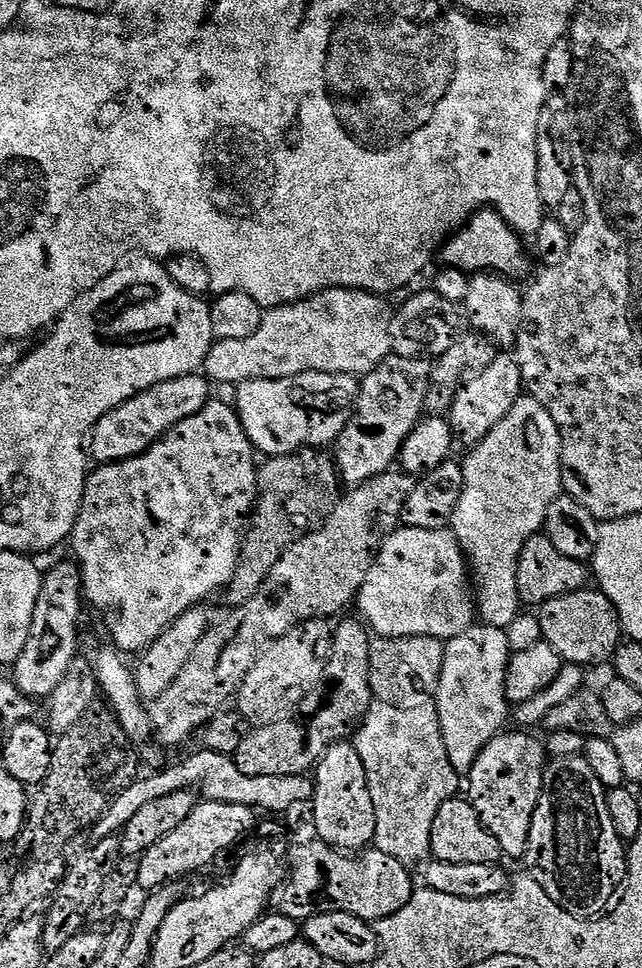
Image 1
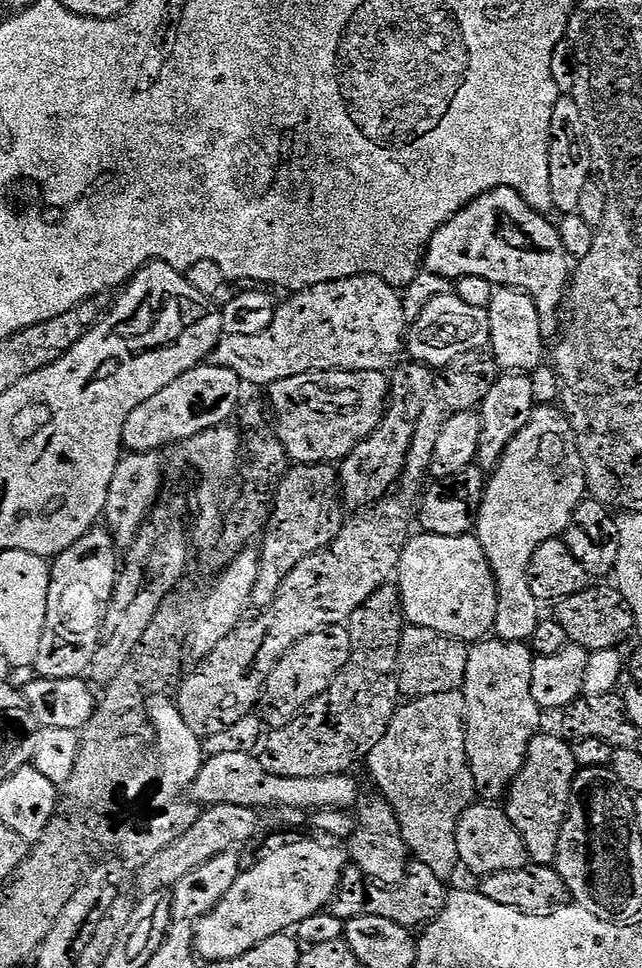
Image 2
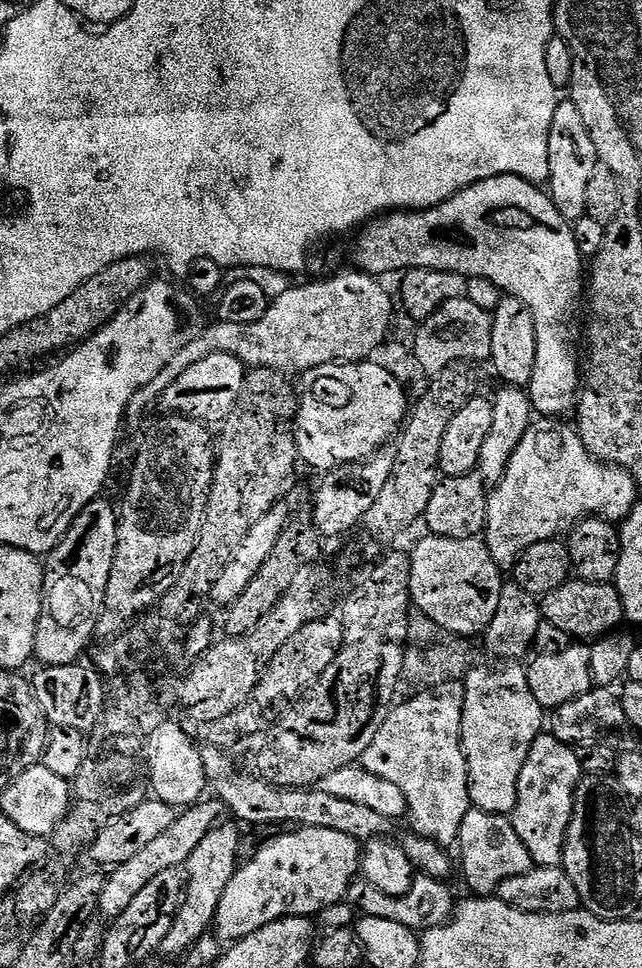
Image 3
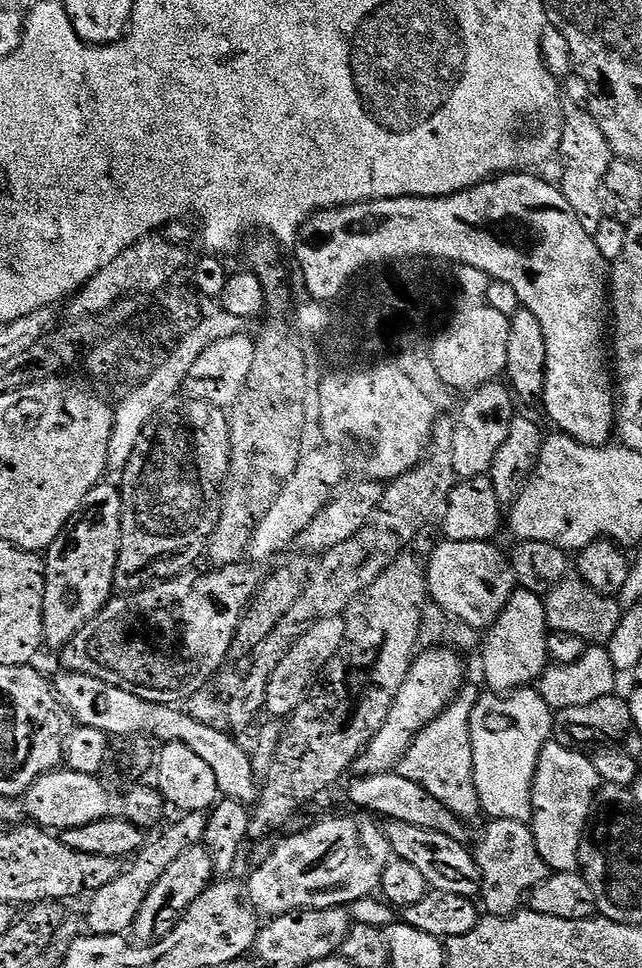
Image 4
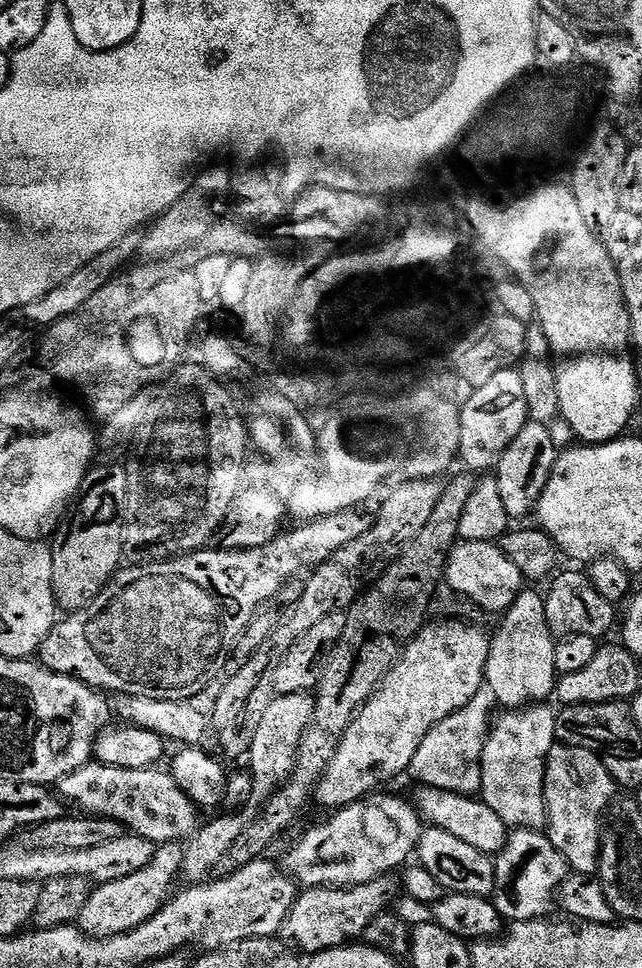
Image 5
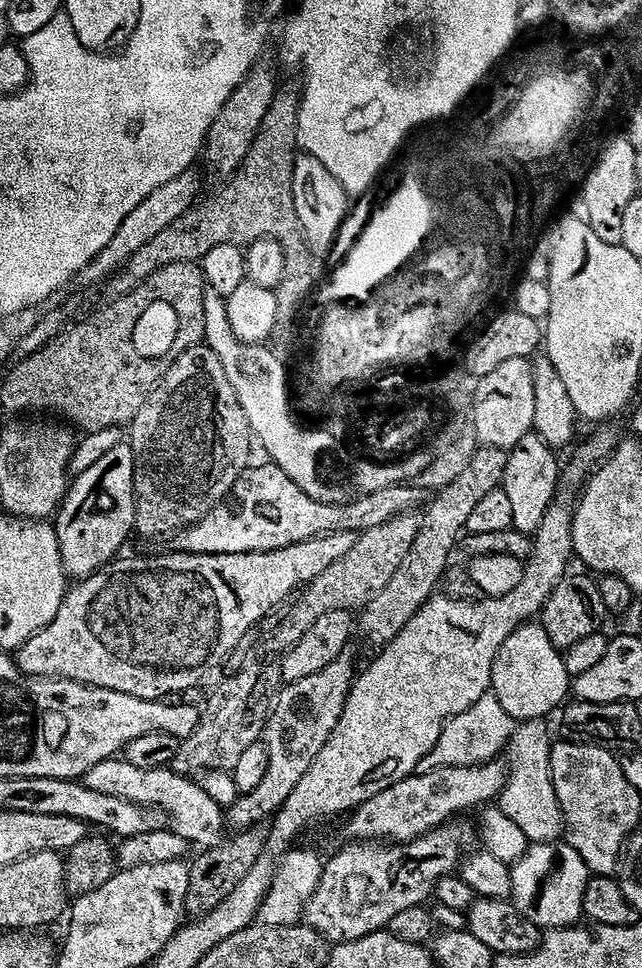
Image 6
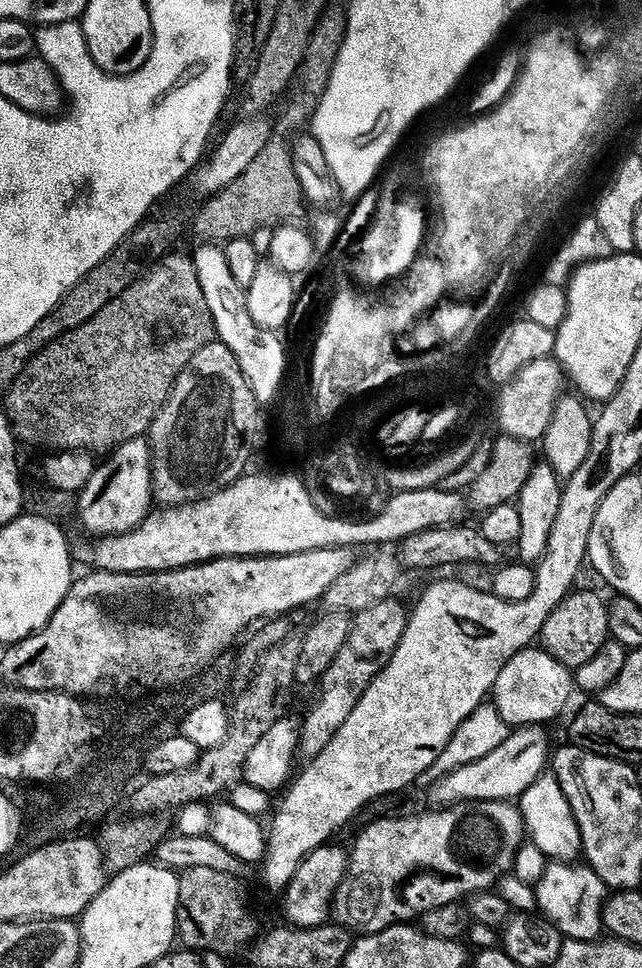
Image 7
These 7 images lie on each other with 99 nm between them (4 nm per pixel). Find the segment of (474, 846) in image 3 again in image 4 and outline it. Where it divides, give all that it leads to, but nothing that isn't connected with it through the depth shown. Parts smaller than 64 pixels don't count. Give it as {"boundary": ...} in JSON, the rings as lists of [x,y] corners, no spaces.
{"boundary":[[[523,820],[488,822],[480,836],[480,845],[475,845],[474,855],[480,867],[479,899],[488,916],[513,915],[525,903],[529,892],[550,875],[546,862],[538,854],[531,827]]]}

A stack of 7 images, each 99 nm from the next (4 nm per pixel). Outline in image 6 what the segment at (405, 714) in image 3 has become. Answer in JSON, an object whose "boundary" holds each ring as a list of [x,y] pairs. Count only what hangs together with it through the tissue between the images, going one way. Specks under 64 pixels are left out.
{"boundary":[[[490,691],[470,710],[458,714],[442,730],[442,738],[438,738],[438,746],[434,746],[432,753],[421,762],[421,773],[433,772],[440,768],[475,768],[478,764],[495,761],[496,755],[503,753],[516,733],[518,722],[502,710],[502,702]]]}

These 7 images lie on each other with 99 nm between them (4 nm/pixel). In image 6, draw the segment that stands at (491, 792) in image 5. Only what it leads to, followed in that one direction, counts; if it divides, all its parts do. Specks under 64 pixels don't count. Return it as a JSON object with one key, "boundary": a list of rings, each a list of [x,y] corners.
{"boundary":[[[529,720],[521,723],[517,727],[516,733],[512,736],[512,741],[506,749],[508,756],[508,785],[502,788],[498,797],[498,808],[502,816],[509,820],[513,829],[521,832],[525,841],[533,840],[536,846],[542,844],[555,845],[562,836],[562,809],[560,800],[556,797],[554,782],[552,781],[552,749],[554,739],[548,733],[547,723],[544,720]]]}

